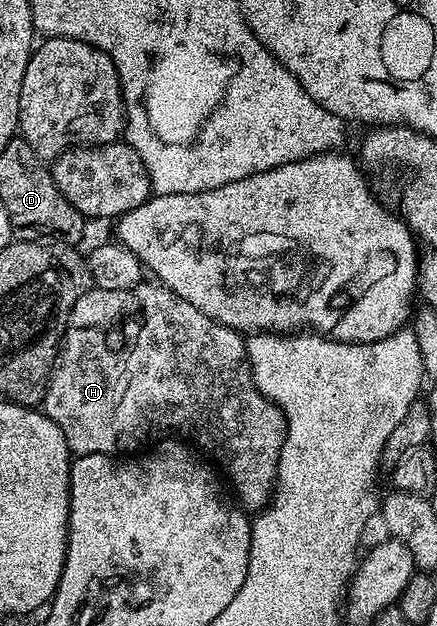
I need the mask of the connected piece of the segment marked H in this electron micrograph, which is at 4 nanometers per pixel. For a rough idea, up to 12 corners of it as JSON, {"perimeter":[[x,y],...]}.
{"perimeter":[[91,287],[44,411],[71,453],[181,438],[269,505],[286,417],[243,333]]}

